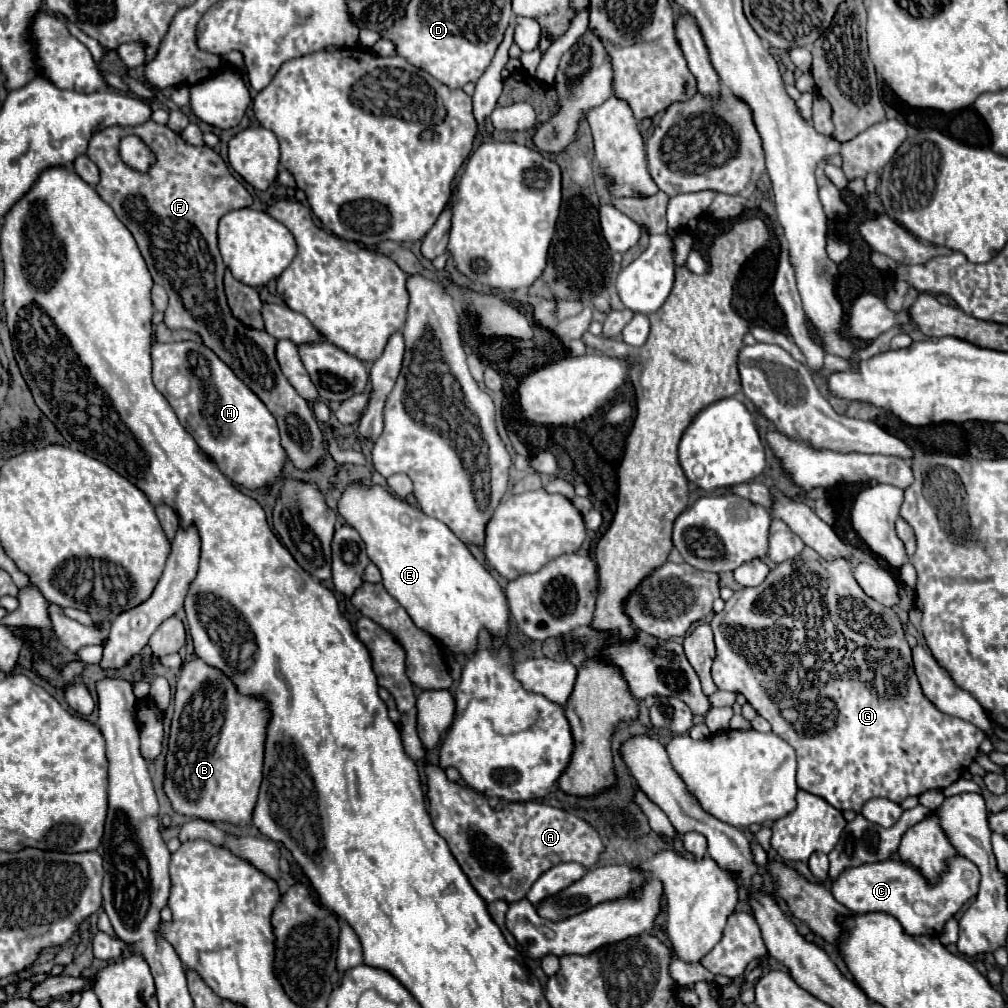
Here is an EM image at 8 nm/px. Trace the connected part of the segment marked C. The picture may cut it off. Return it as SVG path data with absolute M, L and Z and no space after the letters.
M954 854L946 860L946 870L940 874L936 884L930 884L924 874L902 862L900 858L868 862L856 868L846 868L830 886L832 896L850 908L854 914L868 912L886 912L898 918L902 930L910 936L938 936L944 924L970 900L978 894L980 872L978 868L960 854Z

